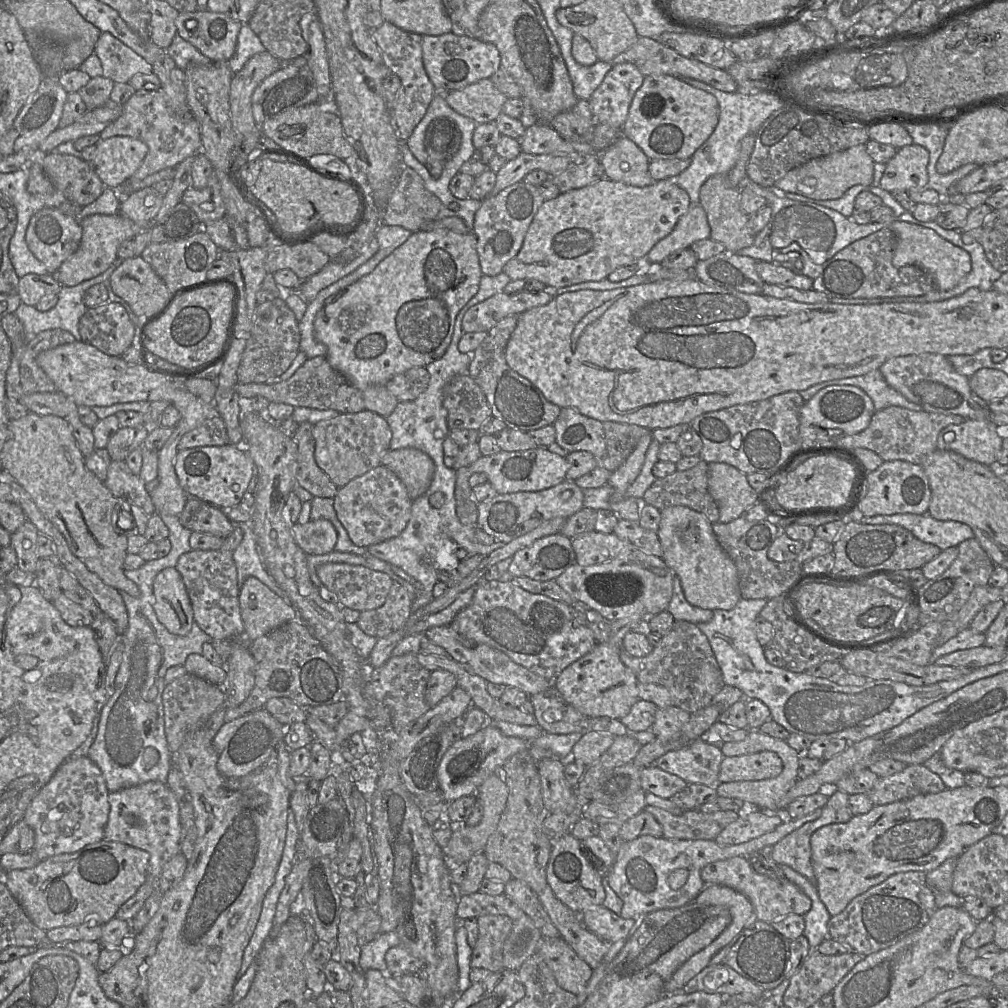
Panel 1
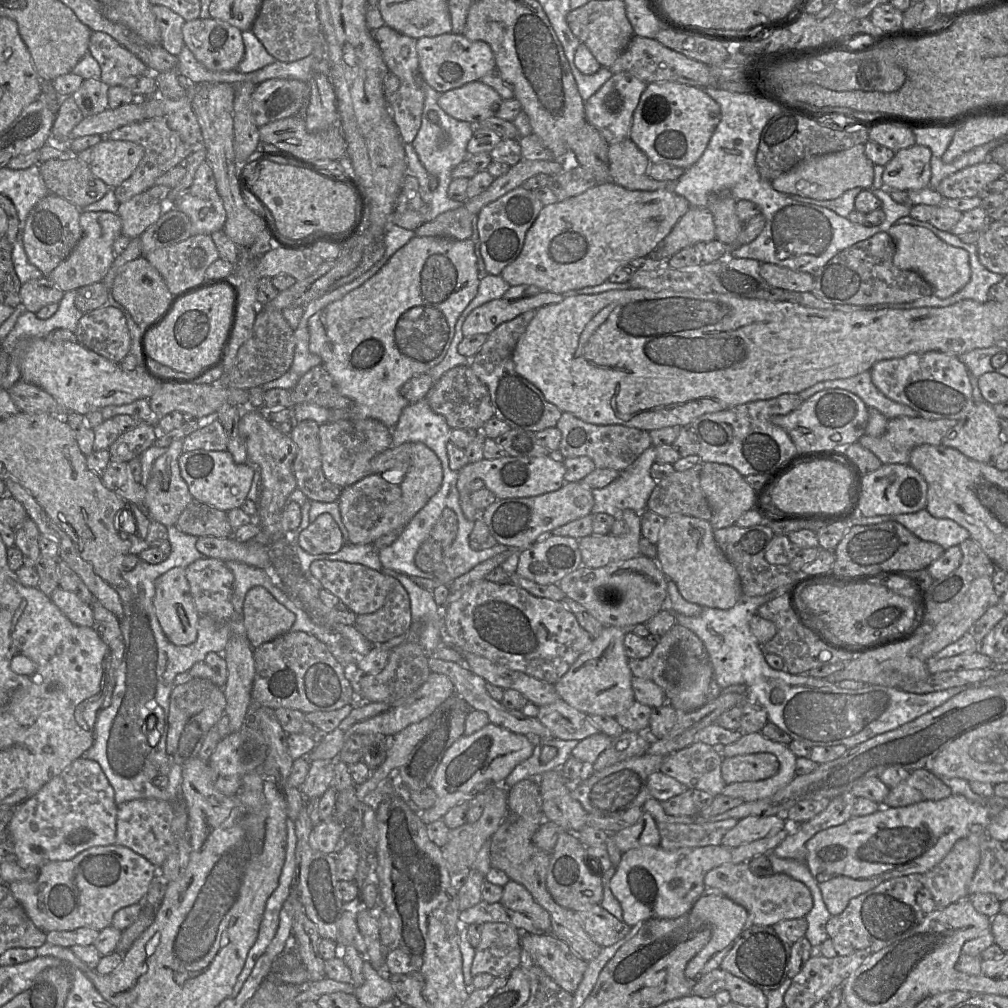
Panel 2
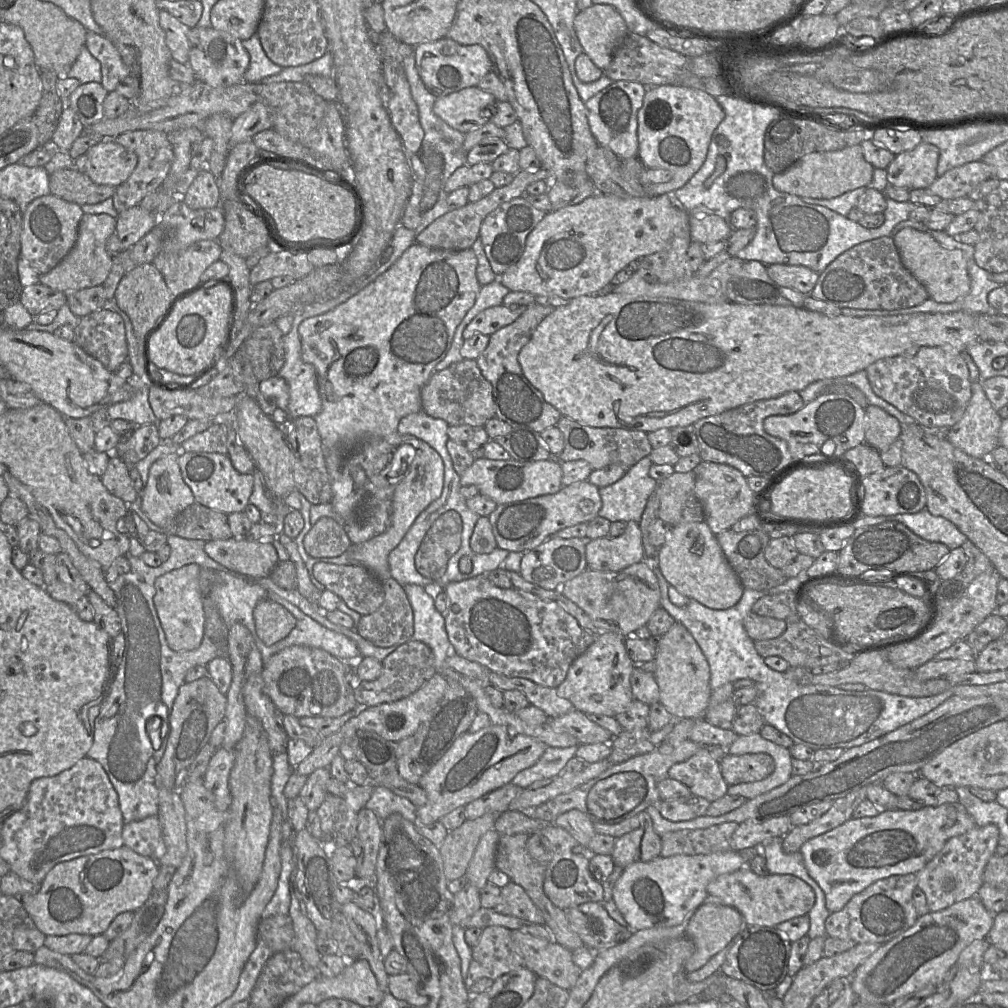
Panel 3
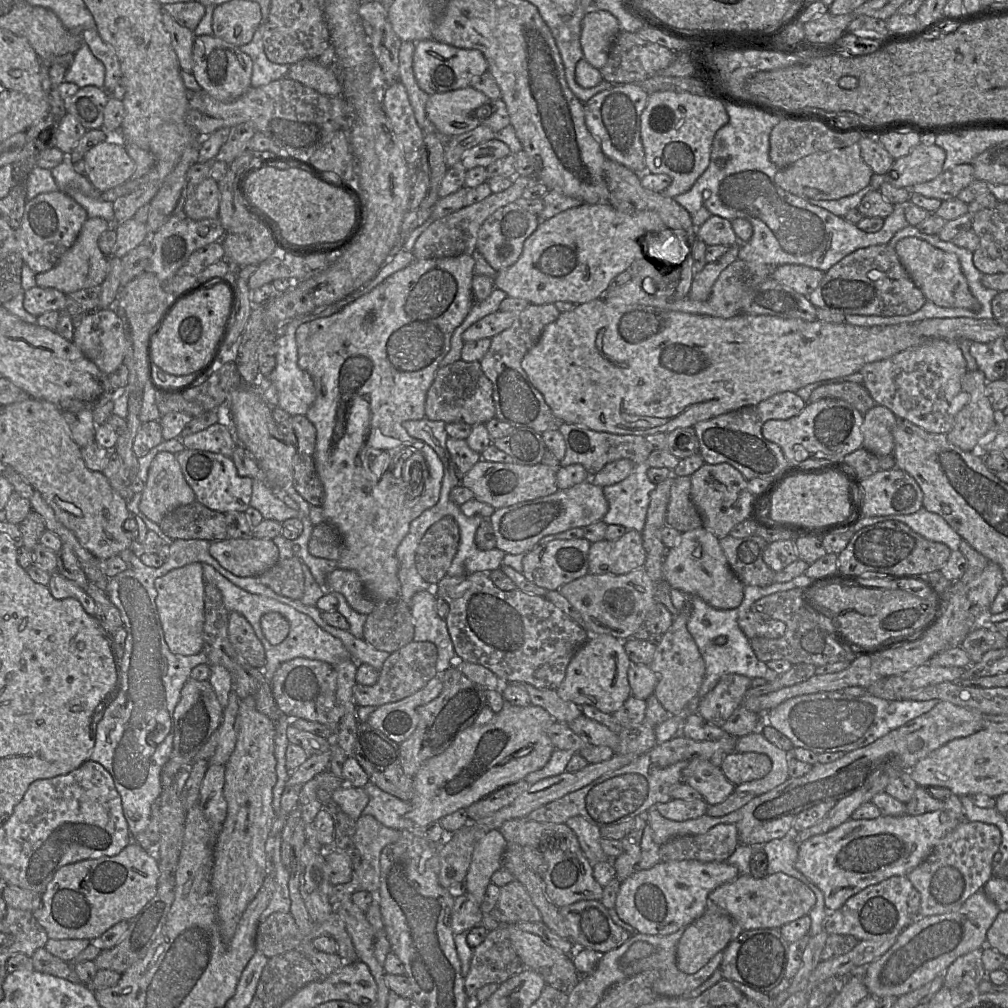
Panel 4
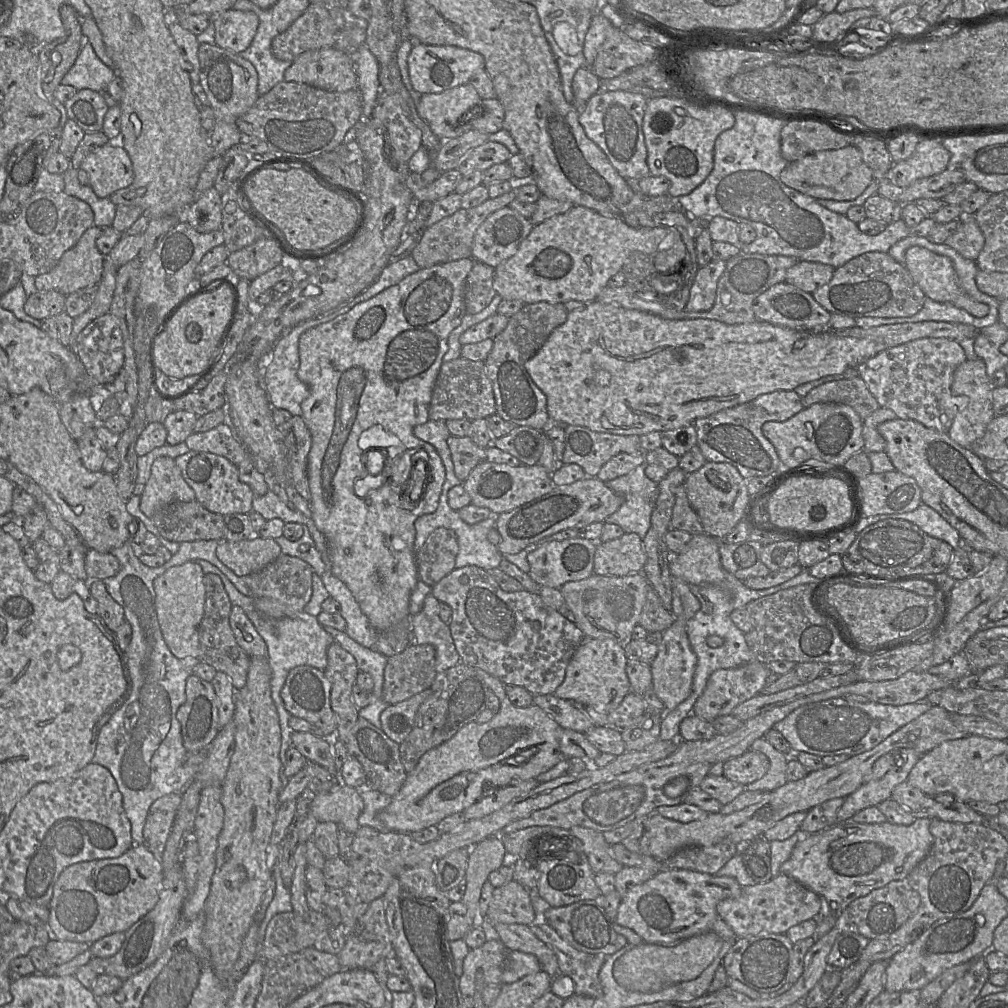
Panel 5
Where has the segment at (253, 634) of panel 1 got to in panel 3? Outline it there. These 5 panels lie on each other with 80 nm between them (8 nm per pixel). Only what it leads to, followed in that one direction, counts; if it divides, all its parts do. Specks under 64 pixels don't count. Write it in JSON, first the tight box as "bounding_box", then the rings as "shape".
{"bounding_box":[253,599,296,646],"shape":[[[268,599],[256,604],[253,617],[257,636],[268,646],[285,638],[296,624],[295,617],[286,608]]]}

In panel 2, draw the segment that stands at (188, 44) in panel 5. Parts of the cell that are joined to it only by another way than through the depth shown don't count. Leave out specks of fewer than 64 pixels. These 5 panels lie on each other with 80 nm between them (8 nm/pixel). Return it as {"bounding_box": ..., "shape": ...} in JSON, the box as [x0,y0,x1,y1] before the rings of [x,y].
{"bounding_box":[152,5,185,56],"shape":[[[152,5],[152,12],[161,32],[160,45],[172,55],[177,56],[185,45],[182,34],[185,20],[171,9],[161,5]]]}

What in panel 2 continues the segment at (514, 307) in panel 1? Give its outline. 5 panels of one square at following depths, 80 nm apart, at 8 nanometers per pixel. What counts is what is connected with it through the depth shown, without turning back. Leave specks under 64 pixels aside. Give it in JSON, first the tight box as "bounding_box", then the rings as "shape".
{"bounding_box":[462,292,565,336],"shape":[[[540,292],[539,294],[517,300],[504,298],[491,300],[475,308],[465,319],[462,325],[463,336],[475,334],[488,335],[500,324],[510,321],[515,317],[534,310],[556,304],[565,299],[565,293]]]}

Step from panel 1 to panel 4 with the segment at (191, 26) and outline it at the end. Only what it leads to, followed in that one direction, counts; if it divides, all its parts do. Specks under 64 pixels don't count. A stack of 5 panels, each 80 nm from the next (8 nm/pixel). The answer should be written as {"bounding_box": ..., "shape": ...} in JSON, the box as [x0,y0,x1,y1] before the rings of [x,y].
{"bounding_box":[193,35,252,102],"shape":[[[214,35],[196,36],[193,46],[193,71],[202,90],[221,102],[231,102],[245,94],[251,86],[252,59],[237,46]]]}

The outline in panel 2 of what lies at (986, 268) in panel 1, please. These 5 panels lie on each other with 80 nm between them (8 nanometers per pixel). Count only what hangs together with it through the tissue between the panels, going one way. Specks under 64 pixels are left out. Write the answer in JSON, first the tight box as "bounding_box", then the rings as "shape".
{"bounding_box":[892,246,1002,309],"shape":[[[977,246],[966,250],[969,254],[970,280],[958,292],[948,298],[938,298],[931,294],[913,302],[893,304],[892,309],[912,309],[921,307],[945,307],[961,300],[974,300],[984,303],[989,300],[989,289],[1002,280],[1001,274],[993,273],[986,269],[978,258]]]}

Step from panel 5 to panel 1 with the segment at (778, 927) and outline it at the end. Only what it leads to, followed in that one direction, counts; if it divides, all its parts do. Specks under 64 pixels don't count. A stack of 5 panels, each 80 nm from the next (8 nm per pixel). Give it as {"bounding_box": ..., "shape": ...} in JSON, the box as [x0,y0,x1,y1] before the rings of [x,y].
{"bounding_box":[701,857,811,923],"shape":[[[733,857],[706,865],[701,871],[706,885],[724,885],[746,896],[753,905],[757,919],[771,923],[787,915],[804,916],[811,908],[810,898],[795,884],[783,879],[773,879],[756,873],[745,857]]]}

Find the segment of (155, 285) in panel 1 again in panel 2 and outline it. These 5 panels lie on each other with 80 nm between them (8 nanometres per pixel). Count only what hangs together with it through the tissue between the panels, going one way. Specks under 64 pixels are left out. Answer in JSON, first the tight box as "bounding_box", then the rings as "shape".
{"bounding_box":[111,256,172,332],"shape":[[[139,256],[119,269],[111,293],[114,299],[129,311],[135,323],[138,324],[139,332],[158,320],[172,297],[164,279],[145,256]]]}

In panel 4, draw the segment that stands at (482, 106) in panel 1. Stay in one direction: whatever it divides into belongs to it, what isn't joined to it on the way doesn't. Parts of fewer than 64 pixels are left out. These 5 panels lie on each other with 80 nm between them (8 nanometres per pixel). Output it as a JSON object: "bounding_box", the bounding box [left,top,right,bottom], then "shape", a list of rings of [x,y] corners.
{"bounding_box":[425,86,491,137],"shape":[[[471,86],[430,95],[425,106],[428,119],[445,137],[462,135],[482,123],[475,114],[491,100]]]}

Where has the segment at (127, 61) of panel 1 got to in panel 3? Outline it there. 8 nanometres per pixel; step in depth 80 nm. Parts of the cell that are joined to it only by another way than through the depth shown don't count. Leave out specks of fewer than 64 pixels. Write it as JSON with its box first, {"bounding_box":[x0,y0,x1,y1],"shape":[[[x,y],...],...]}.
{"bounding_box":[85,31,131,93],"shape":[[[87,31],[85,46],[101,64],[101,84],[108,93],[115,90],[118,83],[131,74],[116,46],[105,35]]]}

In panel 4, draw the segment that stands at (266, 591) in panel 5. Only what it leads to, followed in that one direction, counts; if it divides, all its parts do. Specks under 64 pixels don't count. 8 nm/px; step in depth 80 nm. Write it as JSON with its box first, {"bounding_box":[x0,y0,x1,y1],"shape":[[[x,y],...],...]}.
{"bounding_box":[255,557,304,600],"shape":[[[298,557],[278,559],[269,569],[255,576],[275,593],[300,600],[304,593],[302,561]]]}

